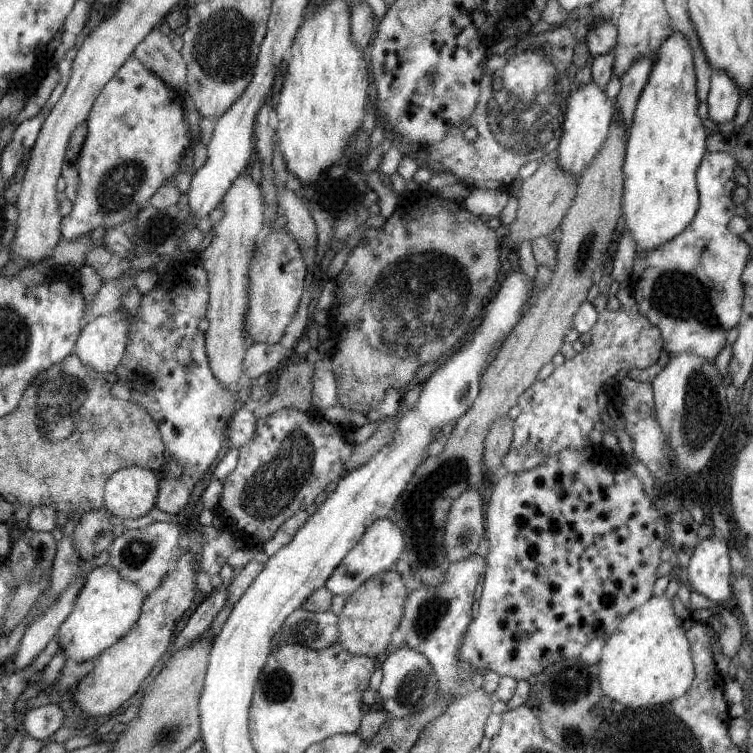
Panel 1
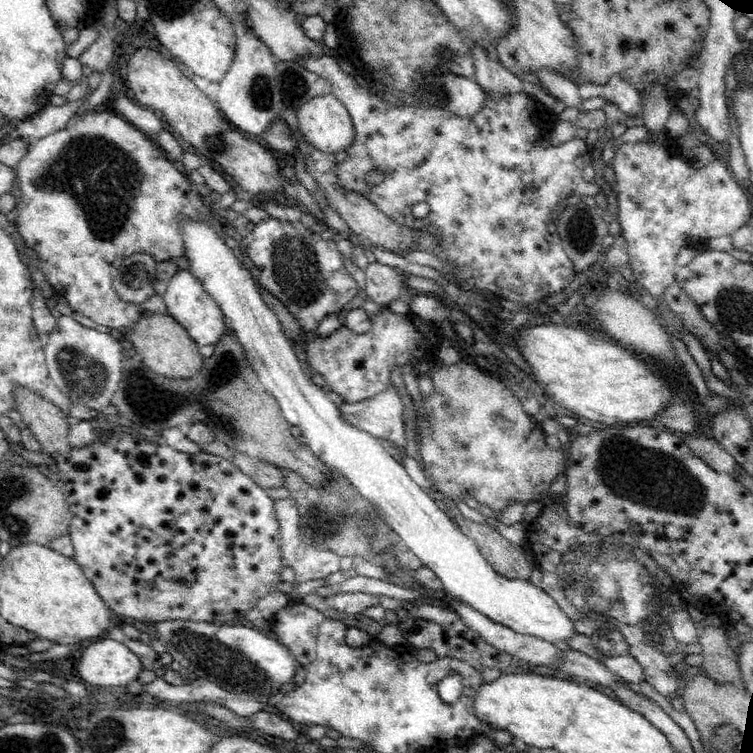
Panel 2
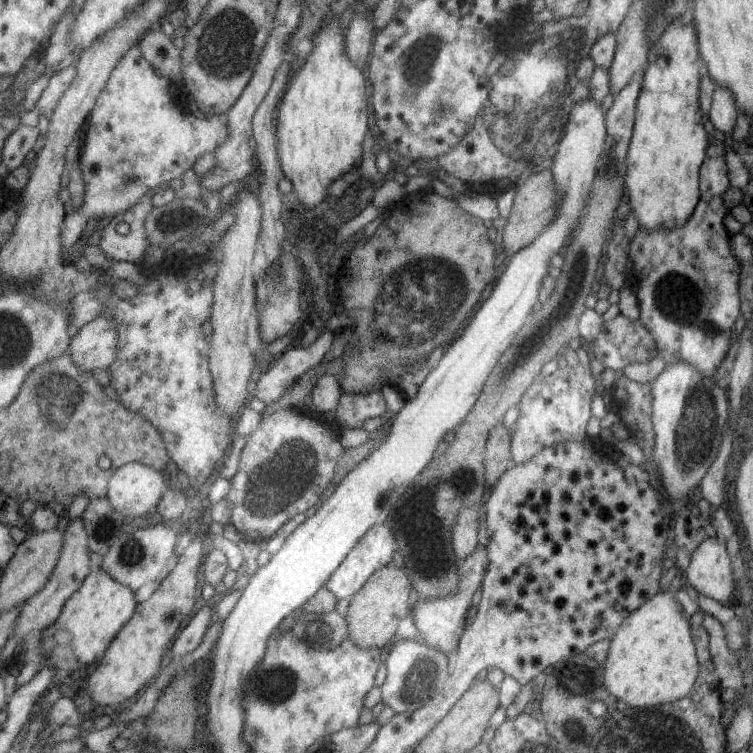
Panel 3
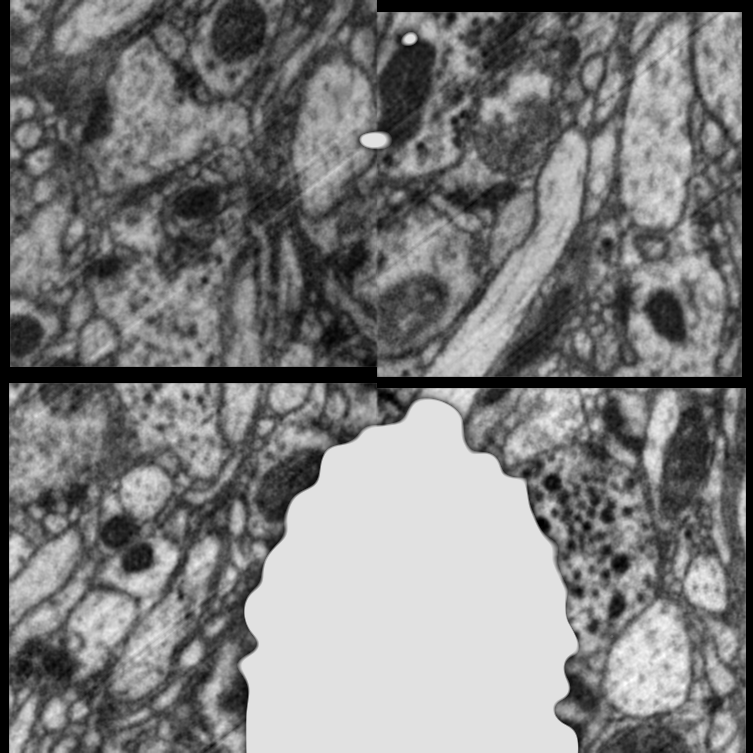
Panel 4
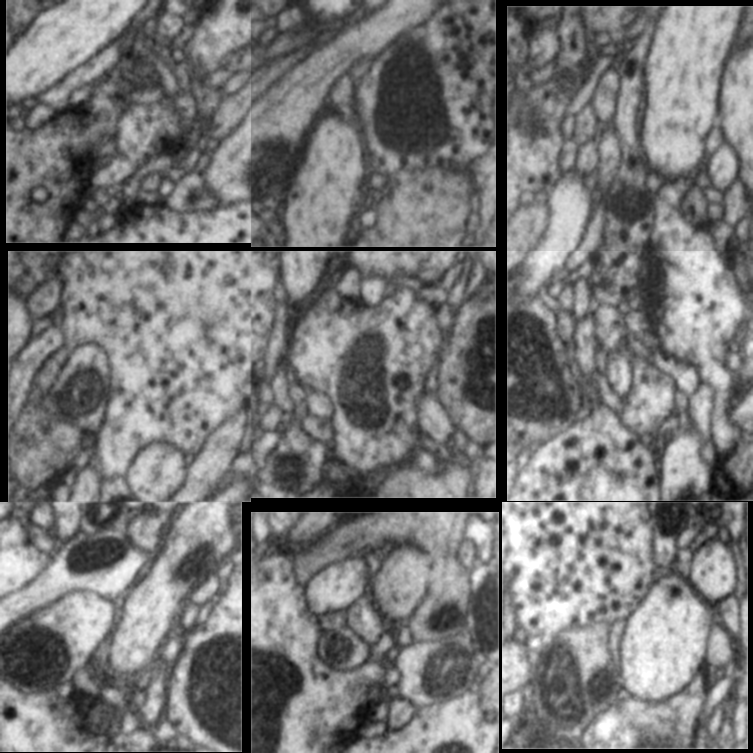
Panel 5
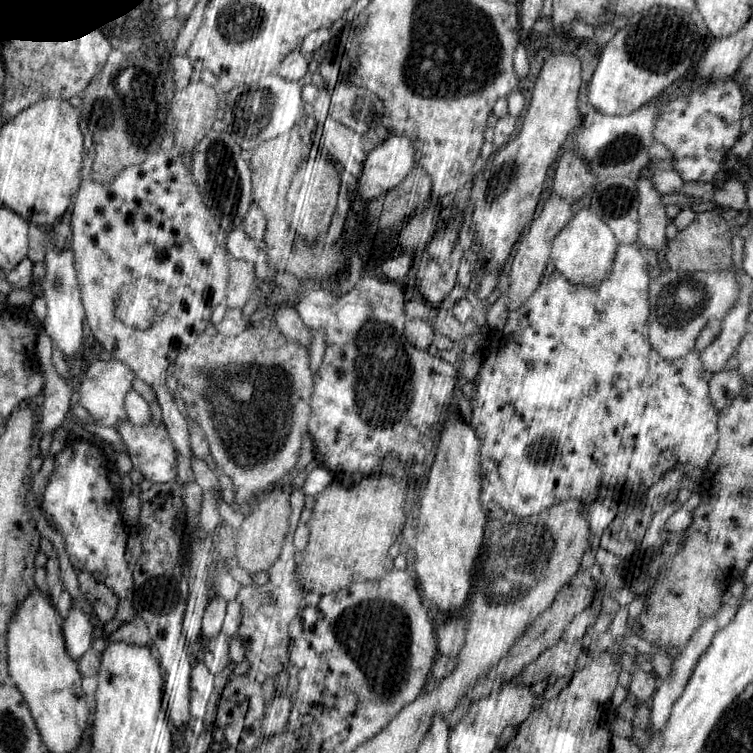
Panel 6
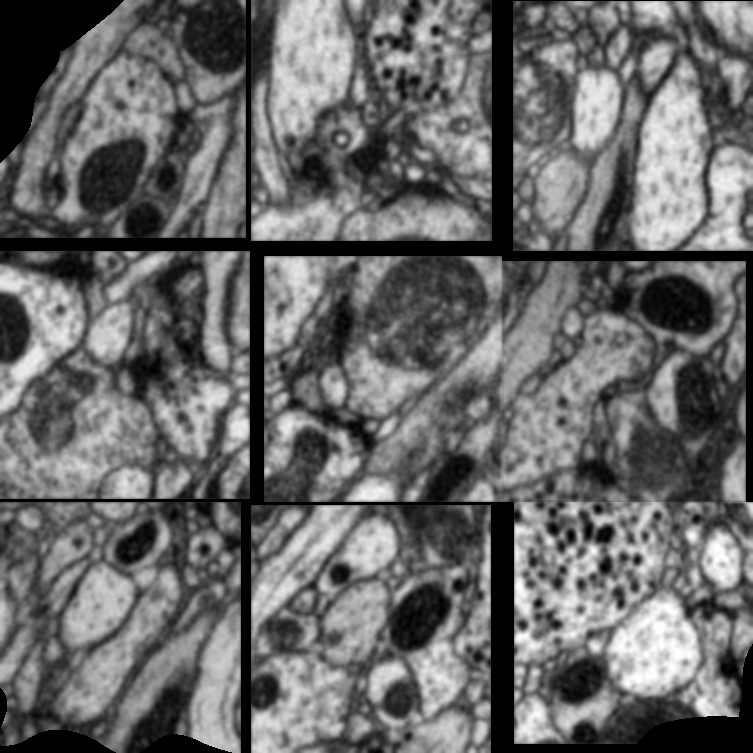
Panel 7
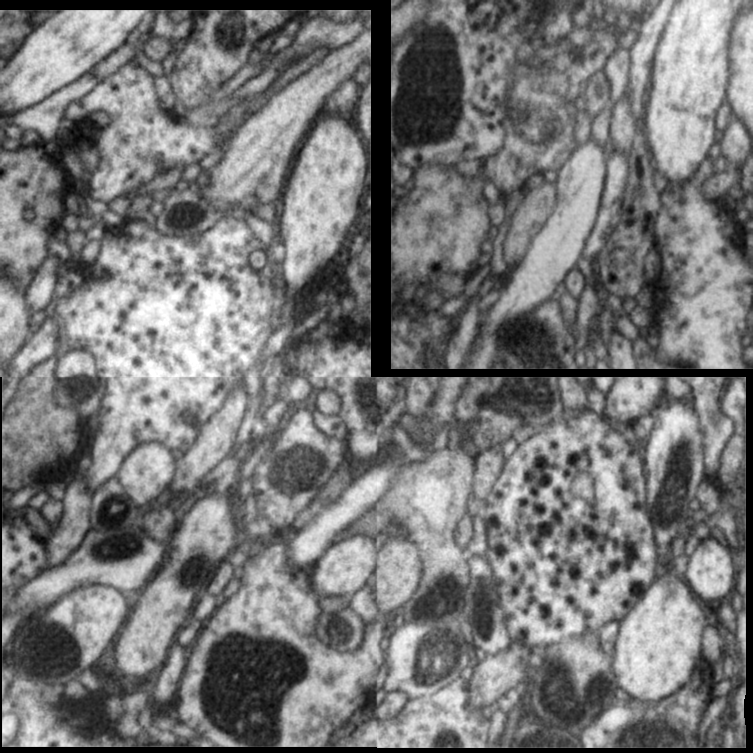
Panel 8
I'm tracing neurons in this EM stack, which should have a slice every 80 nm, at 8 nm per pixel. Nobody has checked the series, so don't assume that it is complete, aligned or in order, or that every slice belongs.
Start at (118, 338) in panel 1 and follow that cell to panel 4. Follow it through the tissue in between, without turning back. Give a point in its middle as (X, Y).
(99, 339)

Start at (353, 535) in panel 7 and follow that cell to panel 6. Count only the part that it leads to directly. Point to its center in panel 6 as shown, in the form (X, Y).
(386, 165)

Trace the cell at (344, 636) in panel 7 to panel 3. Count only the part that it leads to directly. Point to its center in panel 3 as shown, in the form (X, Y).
(371, 619)

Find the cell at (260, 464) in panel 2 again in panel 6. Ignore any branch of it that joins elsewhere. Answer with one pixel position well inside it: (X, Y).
(241, 285)

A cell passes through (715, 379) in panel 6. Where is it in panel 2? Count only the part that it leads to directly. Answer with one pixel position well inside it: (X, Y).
(561, 88)

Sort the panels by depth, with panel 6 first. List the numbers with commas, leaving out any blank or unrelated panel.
6, 5, 8, 2, 4, 3, 1, 7

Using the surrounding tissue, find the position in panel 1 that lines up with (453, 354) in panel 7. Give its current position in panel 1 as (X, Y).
(440, 349)

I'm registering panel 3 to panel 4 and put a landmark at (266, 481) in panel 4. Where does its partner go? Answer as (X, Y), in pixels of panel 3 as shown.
(258, 475)

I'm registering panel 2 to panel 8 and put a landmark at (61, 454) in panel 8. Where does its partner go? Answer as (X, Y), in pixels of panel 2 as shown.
(365, 48)

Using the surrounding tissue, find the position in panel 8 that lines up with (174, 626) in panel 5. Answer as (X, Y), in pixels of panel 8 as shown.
(186, 622)

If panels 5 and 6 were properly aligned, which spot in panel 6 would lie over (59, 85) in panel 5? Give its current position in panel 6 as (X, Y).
(741, 602)

